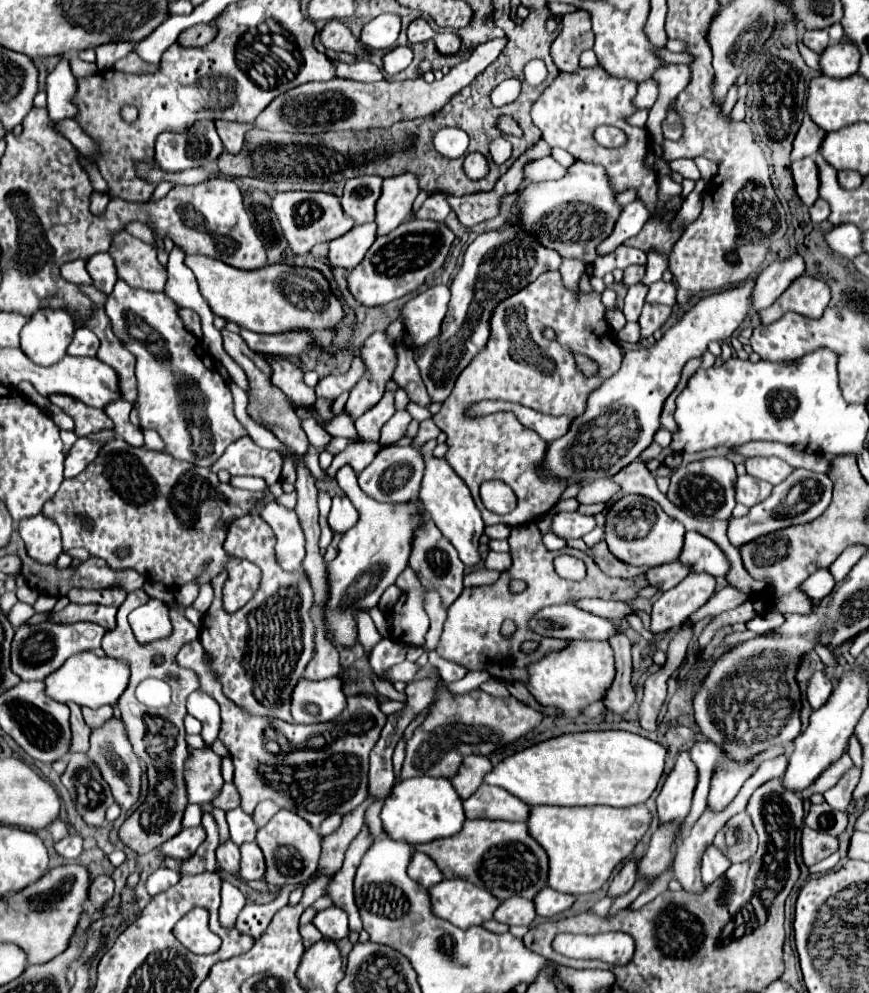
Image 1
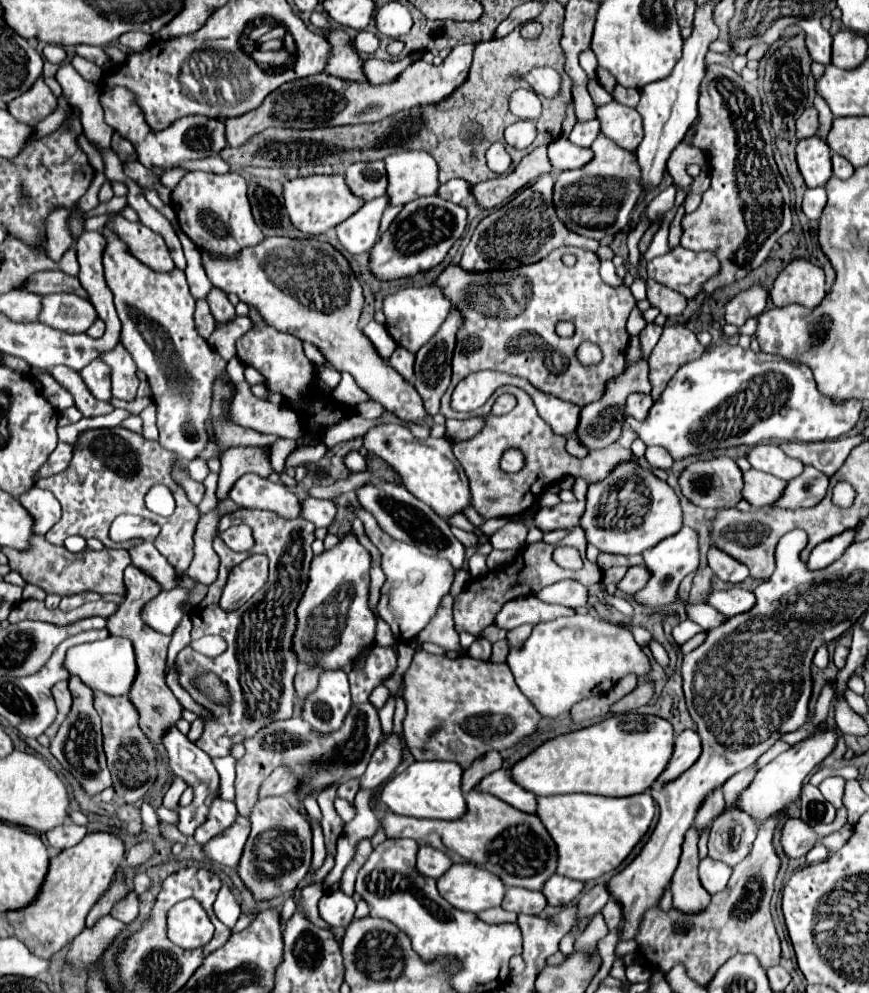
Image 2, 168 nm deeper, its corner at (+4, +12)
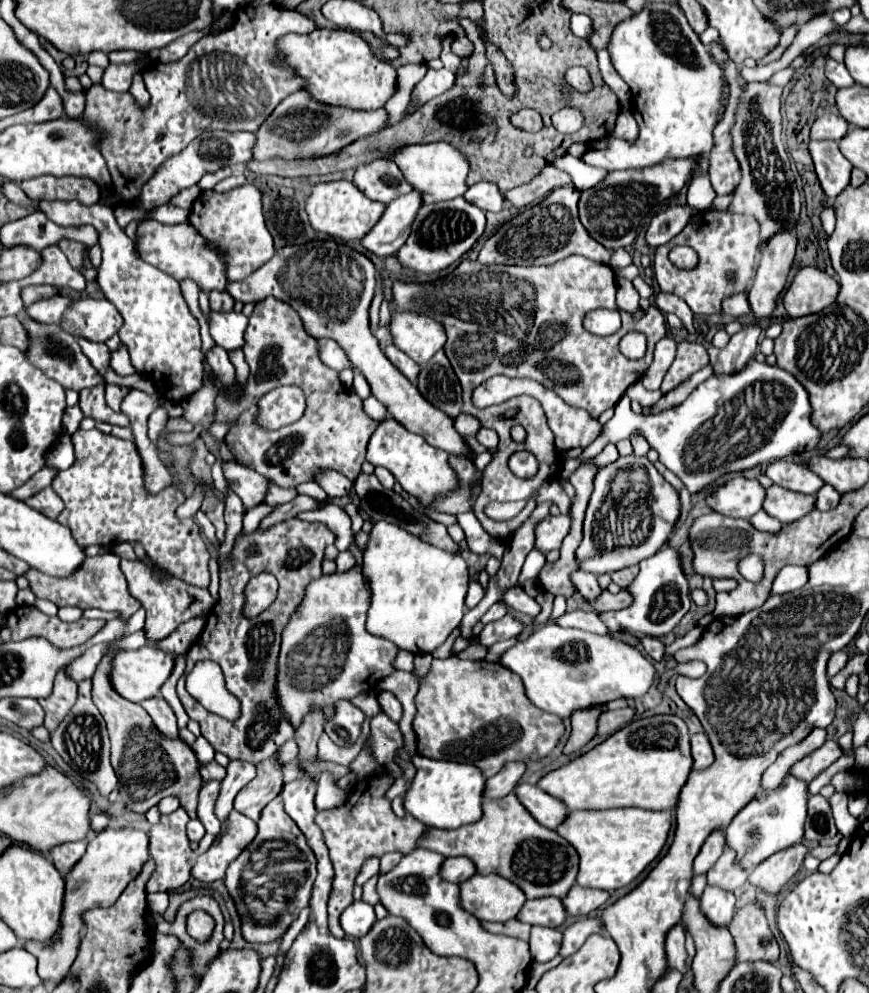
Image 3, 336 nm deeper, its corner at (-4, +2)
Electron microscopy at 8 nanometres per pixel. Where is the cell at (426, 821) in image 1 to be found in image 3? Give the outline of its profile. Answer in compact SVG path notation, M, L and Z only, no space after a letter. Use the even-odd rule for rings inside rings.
M421 754L411 758L417 774L411 782L409 792L405 794L405 810L411 816L417 816L423 824L441 830L455 830L465 824L473 824L483 816L483 790L485 790L485 776L473 764L459 764L459 762L445 762L445 760L431 760Z

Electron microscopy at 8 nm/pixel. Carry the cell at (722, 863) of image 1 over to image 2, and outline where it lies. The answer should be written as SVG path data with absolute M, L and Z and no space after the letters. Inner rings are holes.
M709 856L699 862L699 880L709 894L721 892L727 886L729 876L731 876L731 868L725 862L713 860Z

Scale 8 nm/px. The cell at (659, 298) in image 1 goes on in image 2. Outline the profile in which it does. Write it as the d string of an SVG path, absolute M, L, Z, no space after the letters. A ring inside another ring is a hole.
M677 246L665 256L653 258L647 264L647 274L685 298L693 298L701 292L701 284L717 274L717 258L709 252L689 252Z

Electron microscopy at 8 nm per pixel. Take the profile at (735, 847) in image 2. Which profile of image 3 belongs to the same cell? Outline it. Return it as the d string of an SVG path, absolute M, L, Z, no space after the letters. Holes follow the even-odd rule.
M725 850L721 858L715 862L715 866L707 872L707 886L717 886L717 888L733 892L747 880L747 876L749 874L741 872L741 868L733 864L733 852Z

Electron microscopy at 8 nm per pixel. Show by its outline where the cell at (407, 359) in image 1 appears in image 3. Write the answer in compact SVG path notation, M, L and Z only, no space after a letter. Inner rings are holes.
M387 346L385 350L385 356L391 360L391 364L403 374L403 376L407 376L413 384L417 384L417 376L419 376L419 366L417 364L413 364L413 360L405 354L405 352L401 352L397 346Z

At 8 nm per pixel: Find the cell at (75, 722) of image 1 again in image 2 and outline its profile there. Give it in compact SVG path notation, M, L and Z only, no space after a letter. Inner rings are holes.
M61 680L53 686L53 696L55 696L55 702L57 702L57 726L63 724L63 720L67 718L69 710L71 710L71 692L67 688L67 680Z

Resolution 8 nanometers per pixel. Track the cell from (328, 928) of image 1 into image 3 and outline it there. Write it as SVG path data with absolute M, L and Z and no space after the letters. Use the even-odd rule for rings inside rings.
M353 902L343 914L341 914L341 926L347 936L361 938L365 936L373 924L375 924L375 910L367 902Z

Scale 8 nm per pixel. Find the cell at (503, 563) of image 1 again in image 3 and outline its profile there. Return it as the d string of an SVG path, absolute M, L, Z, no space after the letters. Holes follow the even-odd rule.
M471 582L471 584L469 584L469 592L467 592L467 596L465 596L465 608L467 608L467 610L475 608L475 606L481 602L483 596L485 596L485 590L481 588L481 584L479 584L479 582Z

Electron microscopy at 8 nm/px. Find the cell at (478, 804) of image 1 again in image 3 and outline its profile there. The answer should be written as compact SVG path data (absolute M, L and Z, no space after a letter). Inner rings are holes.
M519 784L515 788L517 796L521 796L521 802L525 802L525 808L529 808L529 812L533 814L533 818L543 824L549 830L557 830L557 826L567 818L569 810L565 806L565 802L561 802L559 798L549 796L547 792L543 792L537 786L531 784Z

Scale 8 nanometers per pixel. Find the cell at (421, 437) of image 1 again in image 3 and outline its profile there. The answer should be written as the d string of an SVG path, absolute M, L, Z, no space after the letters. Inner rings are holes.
M391 416L379 422L375 432L371 434L369 450L367 450L367 460L373 466L387 468L395 476L395 480L403 486L403 490L407 490L415 498L421 498L423 502L433 500L433 494L437 492L445 492L447 488L457 486L457 476L447 464L447 458L449 458L447 452L429 446L421 436L411 434L405 426L401 426Z

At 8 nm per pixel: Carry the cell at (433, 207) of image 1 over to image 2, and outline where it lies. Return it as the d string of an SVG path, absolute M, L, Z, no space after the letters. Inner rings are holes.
M449 180L449 182L439 186L437 196L445 198L445 200L449 200L453 204L461 204L463 200L471 198L471 194L469 194L469 182L465 182L465 180Z

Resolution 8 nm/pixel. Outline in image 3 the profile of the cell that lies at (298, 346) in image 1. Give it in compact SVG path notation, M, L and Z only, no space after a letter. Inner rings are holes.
M209 312L211 338L225 350L235 350L245 344L243 334L247 328L247 316L241 312Z

